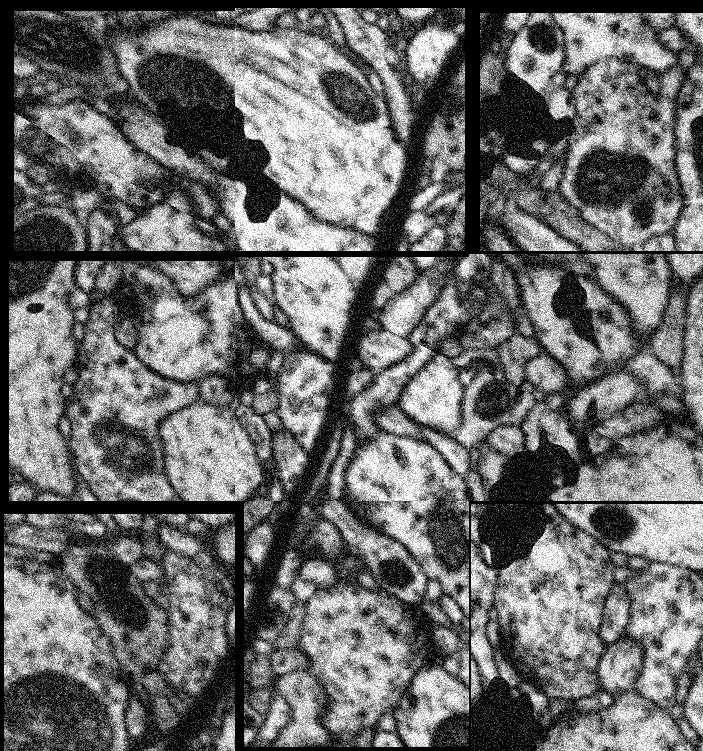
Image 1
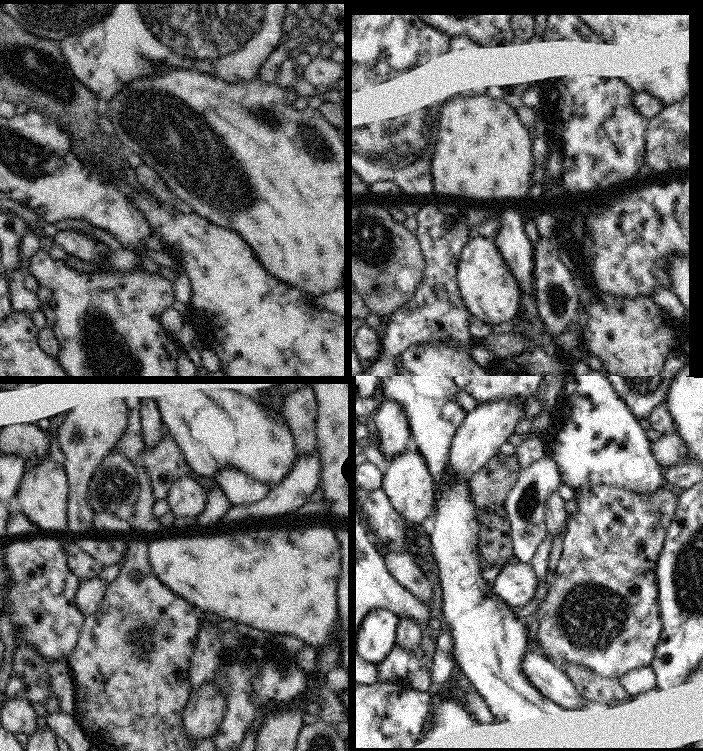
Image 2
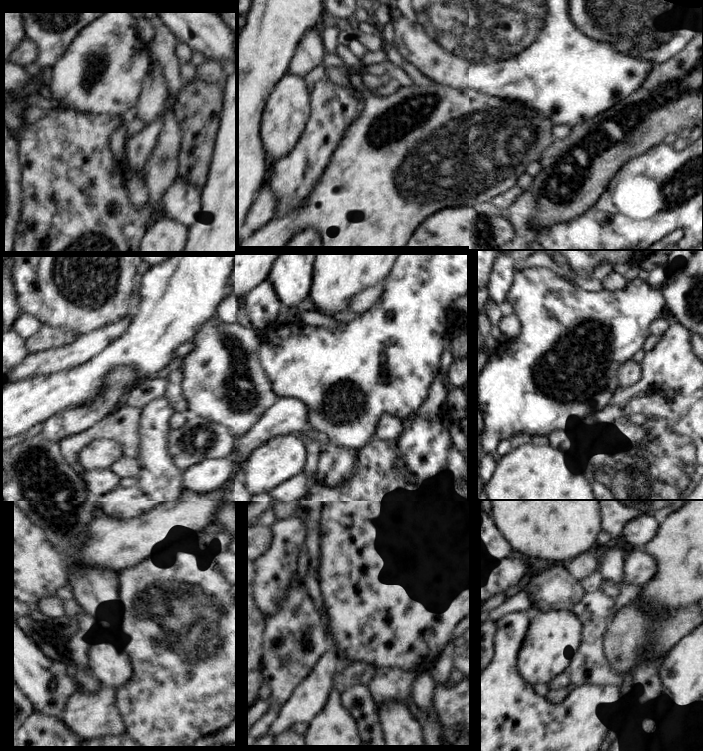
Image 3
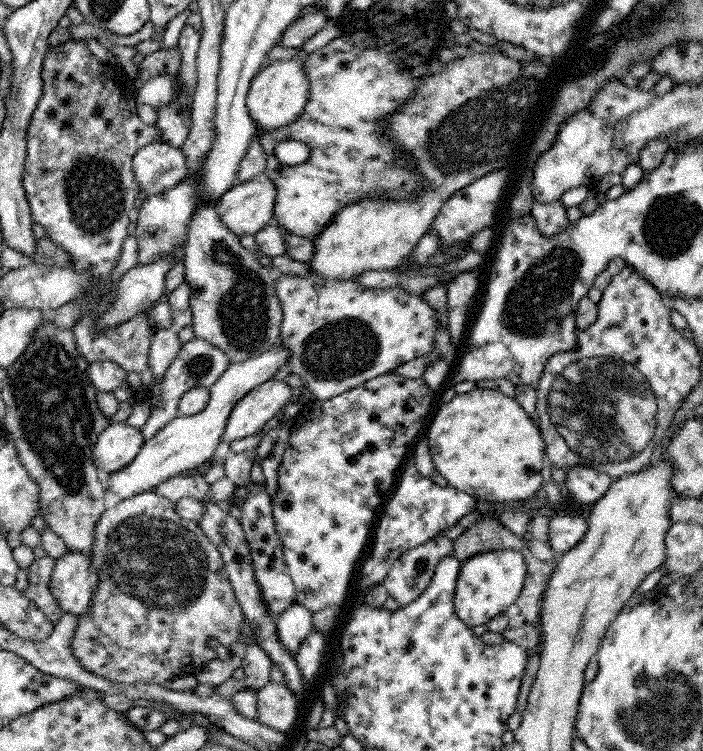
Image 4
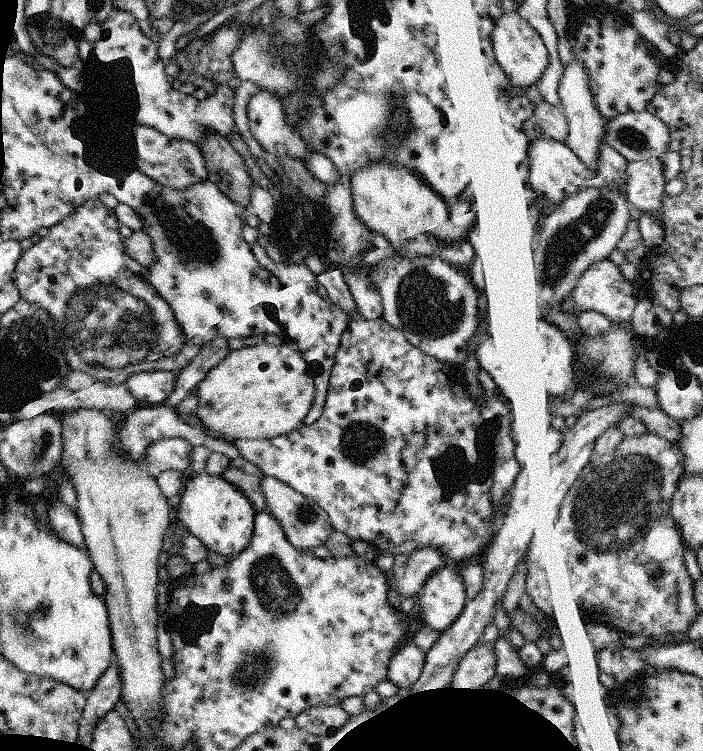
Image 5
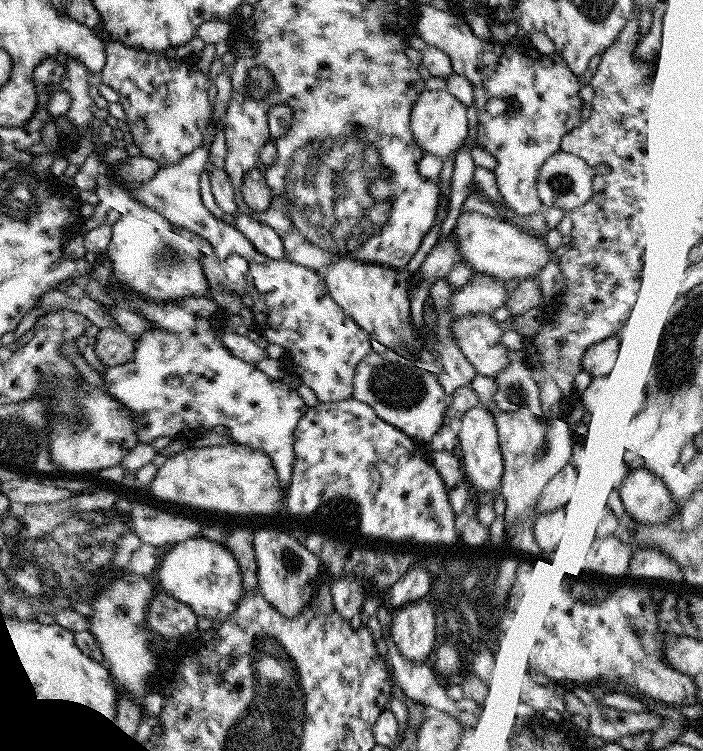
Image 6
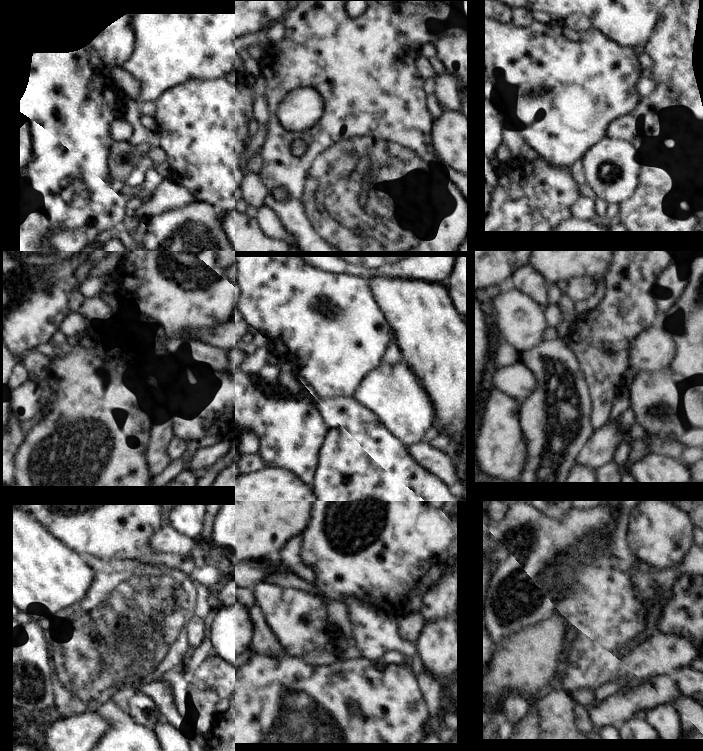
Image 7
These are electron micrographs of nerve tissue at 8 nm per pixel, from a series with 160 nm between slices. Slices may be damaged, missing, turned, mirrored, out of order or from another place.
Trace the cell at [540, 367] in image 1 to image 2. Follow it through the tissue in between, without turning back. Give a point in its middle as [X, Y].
[188, 497]

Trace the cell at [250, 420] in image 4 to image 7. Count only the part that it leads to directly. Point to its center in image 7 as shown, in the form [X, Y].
[501, 448]

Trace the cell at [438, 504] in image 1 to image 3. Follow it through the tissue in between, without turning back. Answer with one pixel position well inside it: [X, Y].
[272, 572]

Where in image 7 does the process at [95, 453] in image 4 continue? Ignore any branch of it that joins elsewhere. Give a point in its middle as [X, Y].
[660, 474]

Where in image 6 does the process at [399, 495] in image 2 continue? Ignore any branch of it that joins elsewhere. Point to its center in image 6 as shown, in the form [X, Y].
[441, 122]

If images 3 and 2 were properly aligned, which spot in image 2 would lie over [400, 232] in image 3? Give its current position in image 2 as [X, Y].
[273, 256]

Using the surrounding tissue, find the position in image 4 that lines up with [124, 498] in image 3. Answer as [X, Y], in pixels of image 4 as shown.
[134, 426]

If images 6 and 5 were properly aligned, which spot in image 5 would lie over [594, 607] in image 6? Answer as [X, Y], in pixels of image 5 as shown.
[619, 545]

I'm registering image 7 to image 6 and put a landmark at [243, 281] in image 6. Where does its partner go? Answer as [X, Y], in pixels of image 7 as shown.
[235, 266]

